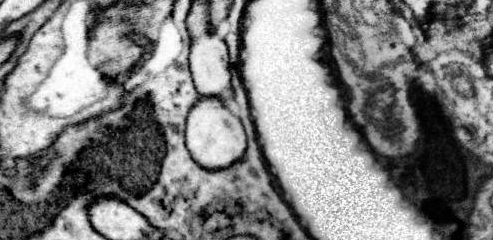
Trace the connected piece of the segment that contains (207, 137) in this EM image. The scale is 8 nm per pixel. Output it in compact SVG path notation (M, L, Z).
M201 97L187 117L187 149L191 157L207 171L219 171L241 161L247 149L247 137L241 121L215 97Z

